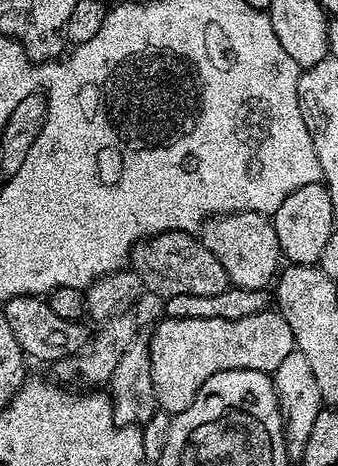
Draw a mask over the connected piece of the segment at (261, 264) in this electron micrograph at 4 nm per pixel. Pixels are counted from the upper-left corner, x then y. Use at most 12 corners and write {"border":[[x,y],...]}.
{"border":[[218,214],[199,237],[234,287],[265,288],[283,262],[266,215]]}

